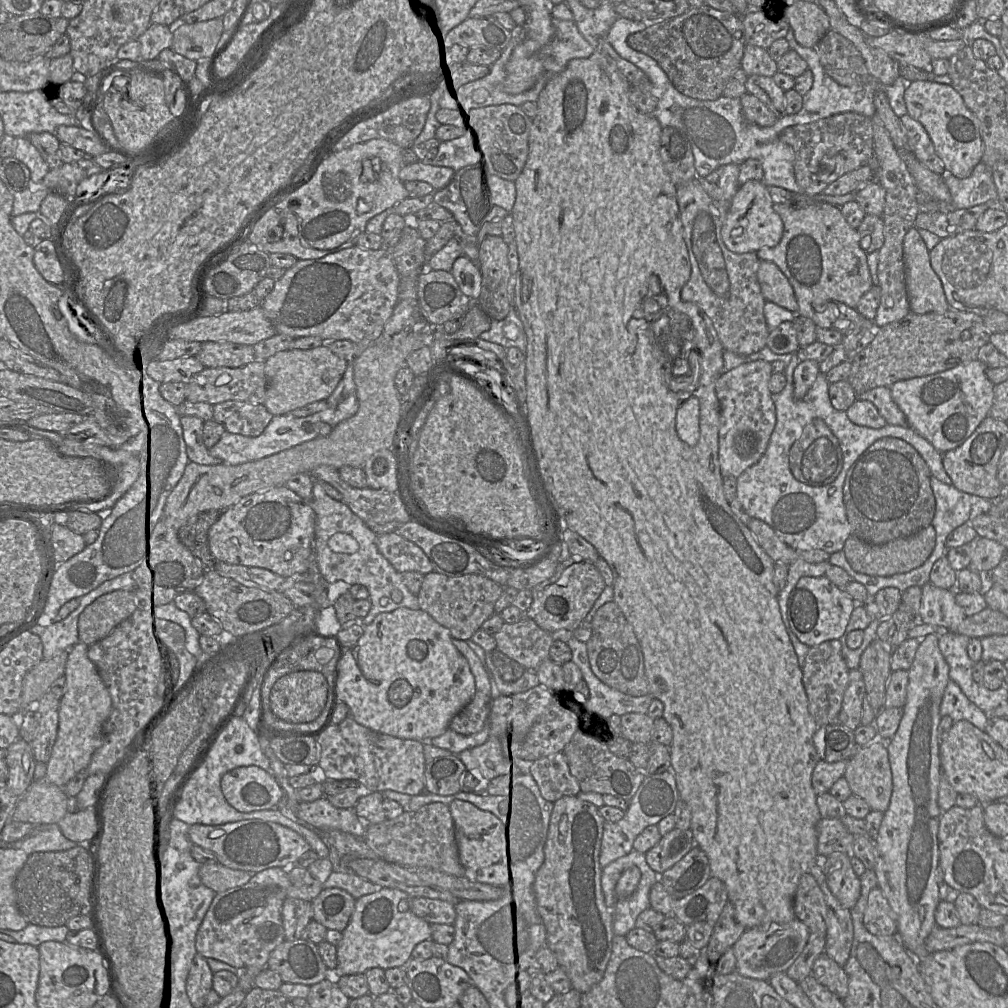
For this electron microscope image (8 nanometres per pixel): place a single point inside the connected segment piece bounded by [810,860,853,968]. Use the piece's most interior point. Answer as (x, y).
(839, 936)

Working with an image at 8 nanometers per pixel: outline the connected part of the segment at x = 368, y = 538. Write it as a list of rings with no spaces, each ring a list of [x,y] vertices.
[[[313,479],[313,491],[310,506],[315,512],[315,537],[314,537],[314,566],[315,571],[320,574],[320,580],[333,583],[343,580],[349,585],[361,584],[369,591],[371,608],[363,618],[362,624],[370,624],[374,618],[383,612],[391,612],[398,608],[420,609],[418,597],[412,594],[402,581],[402,573],[395,570],[392,564],[379,552],[376,545],[377,534],[374,533],[366,523],[359,518],[343,502],[328,496],[320,484],[322,480]]]

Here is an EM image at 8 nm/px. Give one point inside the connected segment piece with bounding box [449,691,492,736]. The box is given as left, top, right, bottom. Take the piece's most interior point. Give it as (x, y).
(473, 717)

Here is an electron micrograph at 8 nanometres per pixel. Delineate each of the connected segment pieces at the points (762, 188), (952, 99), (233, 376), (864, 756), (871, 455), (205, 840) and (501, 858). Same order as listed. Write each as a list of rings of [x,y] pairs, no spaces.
[[[750,180],[740,185],[731,200],[725,221],[721,228],[721,238],[728,250],[743,254],[757,252],[762,247],[775,247],[783,235],[783,222],[773,209],[768,187],[759,180]]]
[[[933,80],[908,81],[904,101],[907,114],[921,123],[928,133],[945,172],[952,173],[959,179],[969,177],[982,160],[983,142],[979,121],[965,105],[960,94],[951,85]]]
[[[254,361],[238,368],[204,368],[188,383],[187,401],[192,403],[206,402],[216,405],[229,400],[238,400],[251,404],[264,405],[266,390],[267,379],[265,375],[265,362]]]
[[[879,738],[876,741],[872,741],[865,746],[857,747],[856,752],[847,761],[844,778],[847,780],[852,794],[864,799],[870,806],[871,810],[885,812],[890,804],[893,781],[888,751],[884,744],[881,742],[881,739],[885,738]]]
[[[894,437],[876,440],[845,477],[843,497],[851,534],[869,544],[883,545],[932,525],[936,501],[931,476],[924,458],[908,442]]]
[[[247,819],[222,825],[192,825],[190,838],[196,847],[213,852],[227,868],[258,873],[268,868],[289,869],[302,854],[311,850],[309,843],[295,831],[275,822]]]
[[[453,800],[449,805],[455,829],[455,840],[464,876],[473,882],[502,887],[512,878],[506,846],[494,816],[470,802]]]

